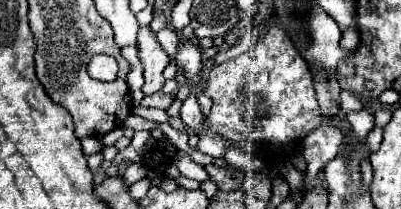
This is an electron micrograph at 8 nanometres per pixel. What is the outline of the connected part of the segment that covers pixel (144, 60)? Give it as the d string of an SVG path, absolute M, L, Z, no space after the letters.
M146 25L138 29L138 59L144 67L144 95L152 95L154 91L160 91L164 85L164 77L162 71L166 65L170 63L170 57L166 55L166 51L162 49L162 45L156 39L156 33Z

